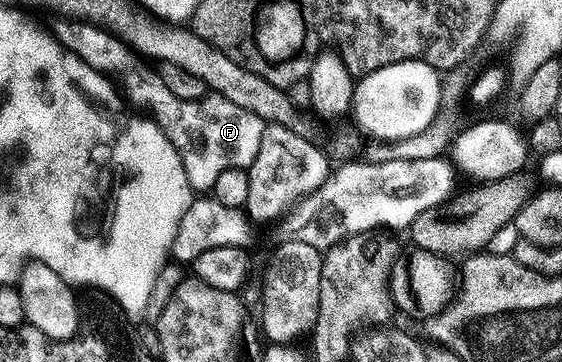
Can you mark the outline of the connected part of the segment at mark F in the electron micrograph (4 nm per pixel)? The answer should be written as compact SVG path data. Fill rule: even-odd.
M59 18L54 21L53 35L59 43L76 52L85 63L93 66L101 74L112 72L119 76L127 96L139 108L148 108L150 119L173 142L177 154L181 154L181 162L185 166L185 178L189 178L192 193L210 193L213 182L224 170L251 167L253 158L257 158L257 150L261 146L265 121L257 118L249 110L241 110L229 98L218 94L204 94L196 100L177 98L161 82L158 71L154 67L146 68L140 57L132 52L122 40L119 40L103 28L95 24L85 24L81 20Z

